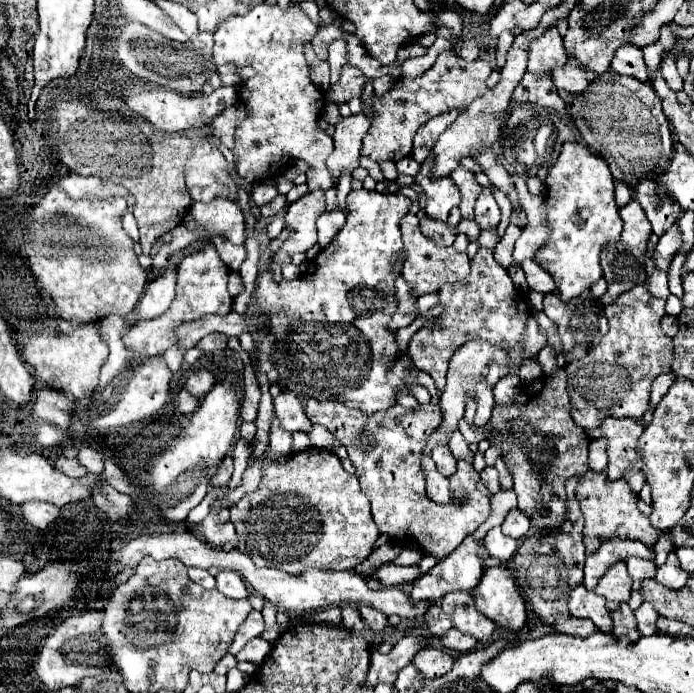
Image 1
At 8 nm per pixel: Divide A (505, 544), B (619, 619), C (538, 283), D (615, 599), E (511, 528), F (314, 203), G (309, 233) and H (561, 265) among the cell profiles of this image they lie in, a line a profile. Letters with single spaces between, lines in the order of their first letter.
A
B
C
D
E
F G
H

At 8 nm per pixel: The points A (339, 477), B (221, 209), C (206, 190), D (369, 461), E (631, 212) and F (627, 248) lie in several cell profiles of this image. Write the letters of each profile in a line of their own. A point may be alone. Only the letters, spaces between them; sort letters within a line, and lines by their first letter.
A
B
C
D
E F

